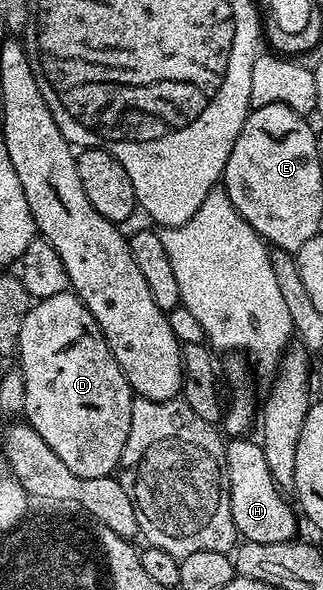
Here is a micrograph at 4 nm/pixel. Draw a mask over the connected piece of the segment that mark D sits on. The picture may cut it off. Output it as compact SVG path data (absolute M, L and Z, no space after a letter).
M69 290L37 300L22 322L18 345L18 367L26 382L26 406L23 419L42 436L54 453L66 462L78 478L102 478L119 469L122 450L130 434L130 410L134 393L126 374L118 366L94 314Z

